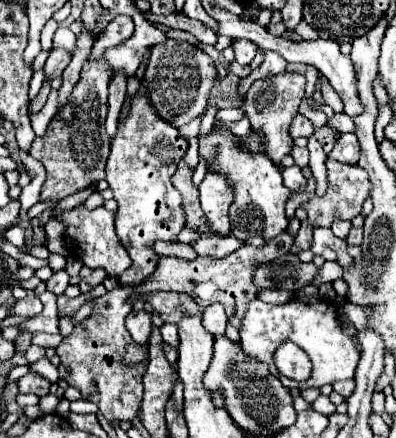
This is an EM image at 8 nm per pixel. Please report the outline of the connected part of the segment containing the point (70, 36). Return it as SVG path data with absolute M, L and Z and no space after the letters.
M63 28L63 44L53 44L53 48L65 48L69 54L73 54L77 48L75 40L77 40L77 36L69 28Z

